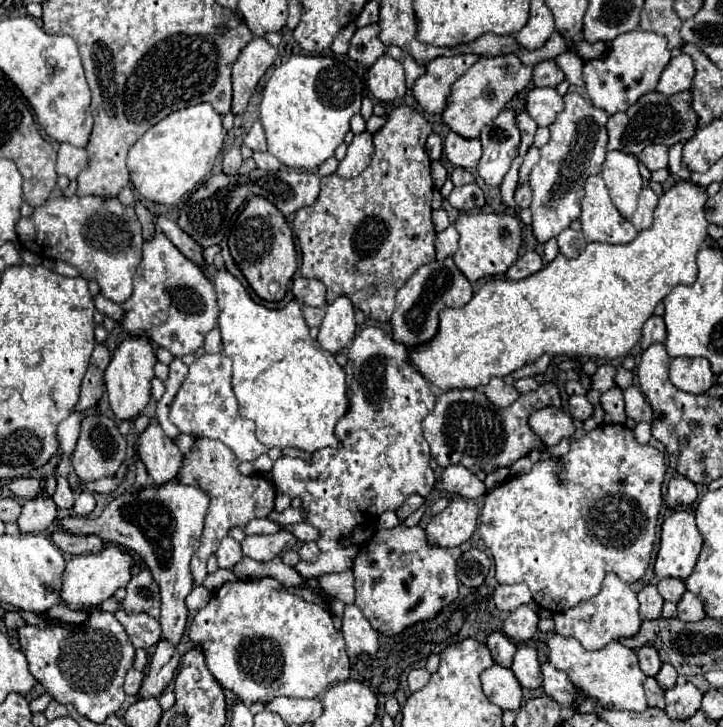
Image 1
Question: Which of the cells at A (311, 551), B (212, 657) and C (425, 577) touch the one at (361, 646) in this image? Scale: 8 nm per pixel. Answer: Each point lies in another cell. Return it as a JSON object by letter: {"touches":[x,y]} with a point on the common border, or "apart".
{"A":"apart","B":{"touches":[345,645]},"C":{"touches":[366,618]}}

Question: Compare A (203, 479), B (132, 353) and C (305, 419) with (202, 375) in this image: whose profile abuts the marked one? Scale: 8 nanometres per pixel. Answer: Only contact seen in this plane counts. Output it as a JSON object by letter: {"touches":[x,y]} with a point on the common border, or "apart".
{"A":{"touches":[223,443]},"B":"apart","C":{"touches":[237,402]}}

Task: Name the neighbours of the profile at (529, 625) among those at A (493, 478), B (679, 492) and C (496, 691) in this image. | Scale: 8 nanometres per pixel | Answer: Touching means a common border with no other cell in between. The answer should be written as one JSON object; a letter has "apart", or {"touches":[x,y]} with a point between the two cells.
{"A":"apart","B":"apart","C":"apart"}

